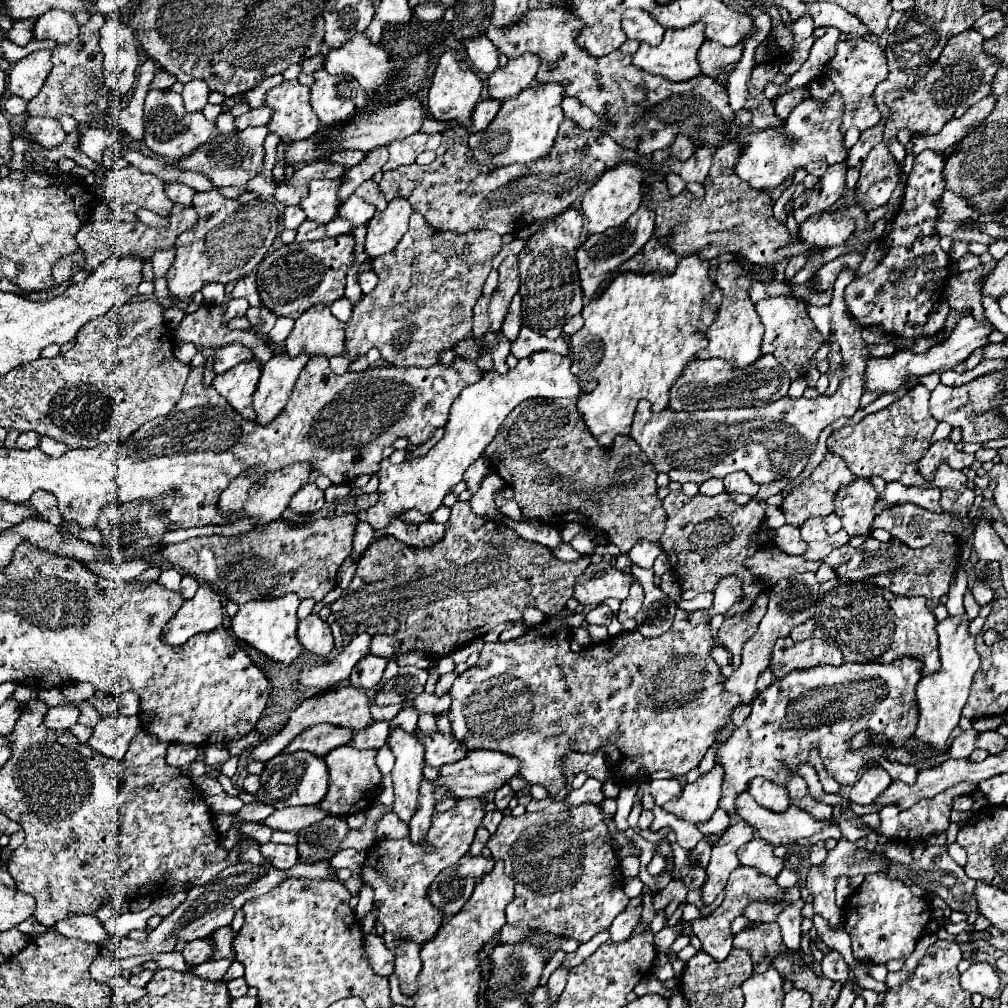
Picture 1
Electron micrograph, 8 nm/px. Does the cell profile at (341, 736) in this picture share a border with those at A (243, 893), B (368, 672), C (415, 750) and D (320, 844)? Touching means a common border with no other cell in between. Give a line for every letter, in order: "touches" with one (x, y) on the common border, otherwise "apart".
A: apart
B: apart
C: apart
D: apart

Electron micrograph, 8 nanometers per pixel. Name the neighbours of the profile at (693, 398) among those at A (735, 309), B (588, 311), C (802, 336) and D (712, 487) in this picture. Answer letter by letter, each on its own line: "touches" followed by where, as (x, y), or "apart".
A: touches (728, 361)
B: touches (675, 380)
C: touches (780, 364)
D: apart

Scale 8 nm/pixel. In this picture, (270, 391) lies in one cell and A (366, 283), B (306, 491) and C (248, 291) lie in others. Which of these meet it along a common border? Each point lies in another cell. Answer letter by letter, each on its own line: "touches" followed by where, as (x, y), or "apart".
A: apart
B: apart
C: apart

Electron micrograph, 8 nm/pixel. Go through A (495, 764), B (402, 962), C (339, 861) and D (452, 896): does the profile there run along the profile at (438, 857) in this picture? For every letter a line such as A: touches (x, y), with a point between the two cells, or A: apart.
A: touches (470, 797)
B: touches (405, 939)
C: touches (362, 865)
D: touches (432, 882)

